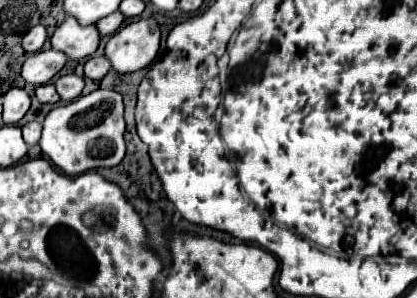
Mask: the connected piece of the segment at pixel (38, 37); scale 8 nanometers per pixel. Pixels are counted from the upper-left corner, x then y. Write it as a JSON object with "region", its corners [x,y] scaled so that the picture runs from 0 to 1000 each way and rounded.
{"region":[[[89,84],[89,91],[79,91],[79,97],[55,124],[55,164],[60,164],[65,178],[89,178],[89,171],[98,171],[108,131],[113,131],[108,91],[103,91],[103,84]]]}

